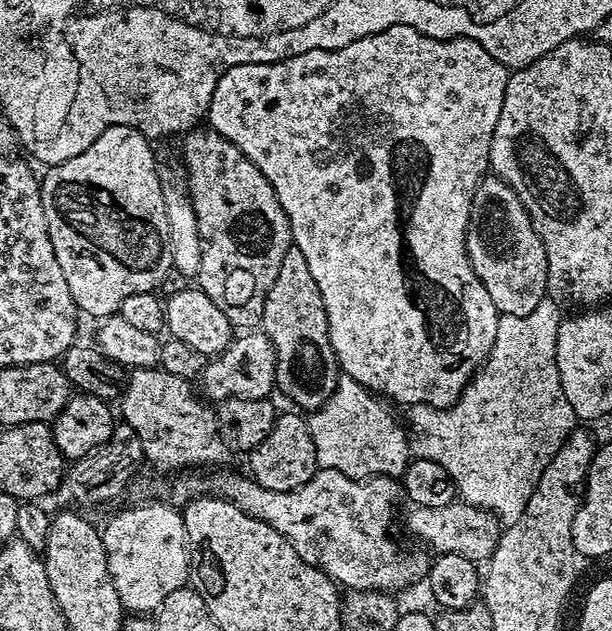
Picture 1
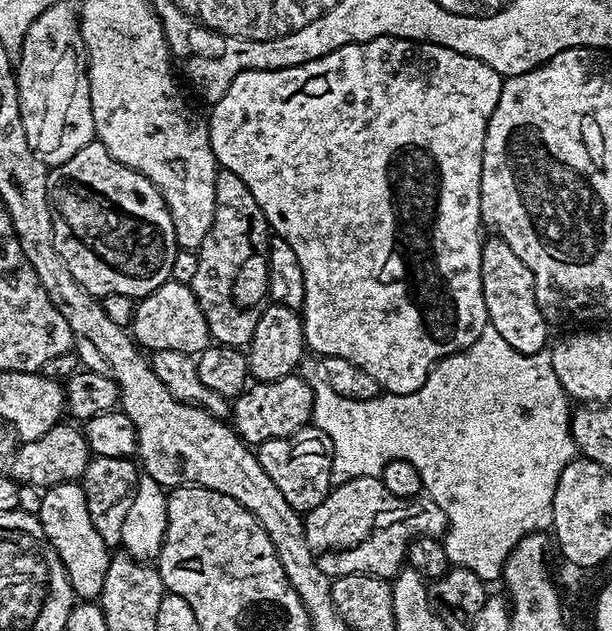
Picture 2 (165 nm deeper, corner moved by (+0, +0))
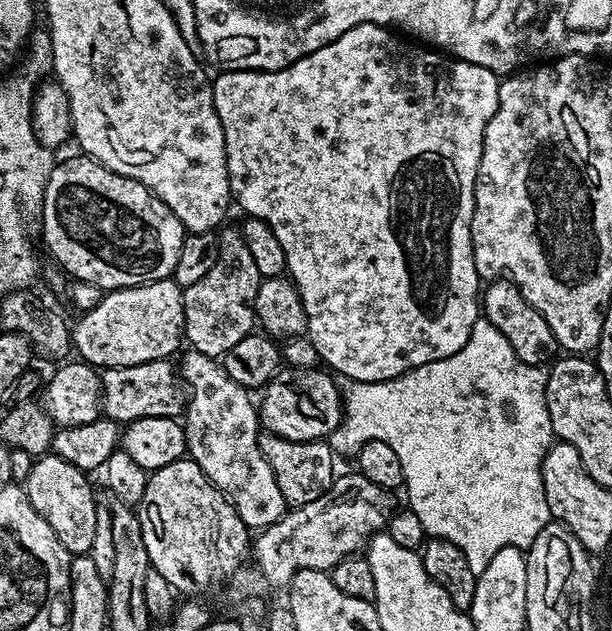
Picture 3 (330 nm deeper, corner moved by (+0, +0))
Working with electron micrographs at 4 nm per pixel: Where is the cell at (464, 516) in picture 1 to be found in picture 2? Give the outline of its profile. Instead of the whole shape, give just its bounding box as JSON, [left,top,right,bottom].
[304,476,448,578]

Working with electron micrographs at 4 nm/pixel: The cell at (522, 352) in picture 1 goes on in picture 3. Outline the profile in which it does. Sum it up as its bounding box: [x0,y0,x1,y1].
[330,319,554,576]

